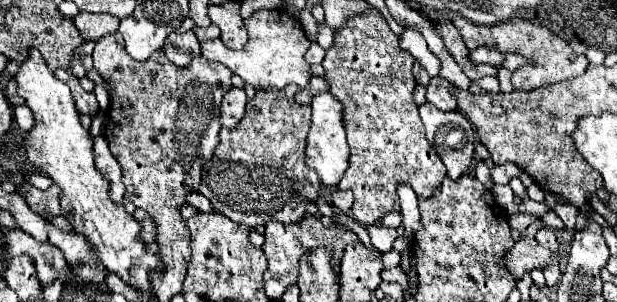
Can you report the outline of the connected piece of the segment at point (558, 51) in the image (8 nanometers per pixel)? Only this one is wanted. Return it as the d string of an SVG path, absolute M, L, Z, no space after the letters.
M454 17L452 23L460 31L460 35L464 39L464 45L470 51L480 47L480 45L484 45L484 47L496 49L500 53L518 53L518 55L524 55L524 57L534 61L532 65L526 65L526 67L520 67L520 69L514 71L514 89L518 89L518 91L532 91L532 89L538 89L538 87L544 87L544 85L552 85L552 83L560 83L560 81L566 81L566 79L574 79L578 75L582 75L586 71L586 67L590 65L590 61L584 55L576 55L568 47L568 43L562 41L558 35L554 35L546 27L542 27L538 23L532 23L528 19L516 17L516 19L508 21L508 23L492 25L492 27L490 25L470 23L464 17Z

